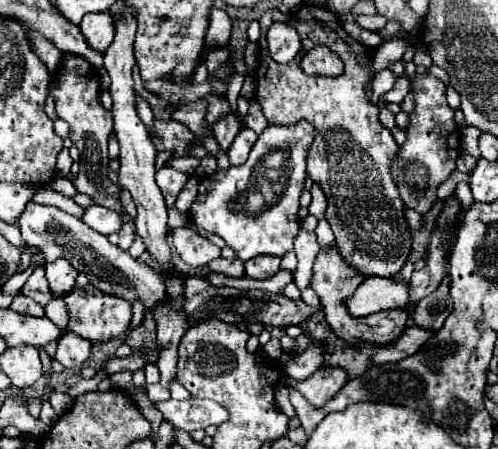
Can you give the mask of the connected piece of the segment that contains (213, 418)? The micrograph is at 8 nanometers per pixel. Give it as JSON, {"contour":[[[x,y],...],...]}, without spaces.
{"contour":[[[165,400],[157,402],[157,408],[161,408],[165,420],[173,422],[177,428],[185,432],[193,430],[205,430],[207,426],[215,424],[219,426],[223,420],[227,420],[227,412],[223,406],[217,406],[211,400]]]}

